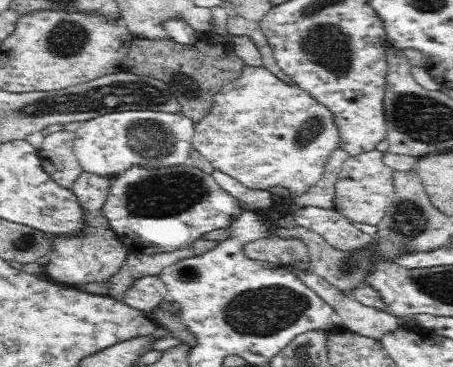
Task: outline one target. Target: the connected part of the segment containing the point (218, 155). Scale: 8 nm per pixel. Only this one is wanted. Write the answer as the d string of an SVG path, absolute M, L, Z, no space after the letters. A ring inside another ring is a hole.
M246 64L241 76L224 85L213 100L207 117L194 124L192 148L201 153L214 170L231 176L249 189L265 190L281 185L291 190L291 196L286 198L293 198L321 181L328 158L340 147L341 132L335 112L295 82L285 83L263 66Z

